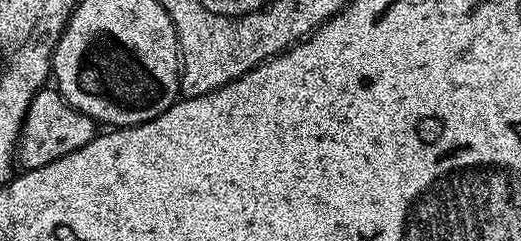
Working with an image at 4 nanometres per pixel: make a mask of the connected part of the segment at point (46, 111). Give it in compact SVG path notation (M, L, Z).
M43 88L28 104L28 112L22 121L22 131L18 137L17 165L22 170L44 168L44 164L55 162L60 160L60 156L68 156L68 152L84 148L84 144L95 137L96 123L93 118L72 108L72 104L64 101L57 89Z

